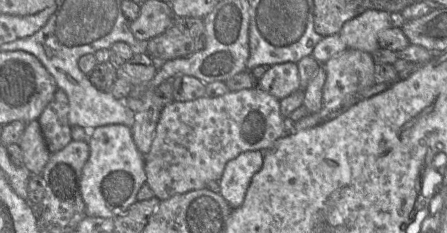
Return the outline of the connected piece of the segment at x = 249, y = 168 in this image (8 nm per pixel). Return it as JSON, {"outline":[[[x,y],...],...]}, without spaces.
{"outline":[[[245,151],[227,162],[219,180],[219,193],[232,209],[239,208],[243,204],[251,180],[262,166],[261,151]]]}

